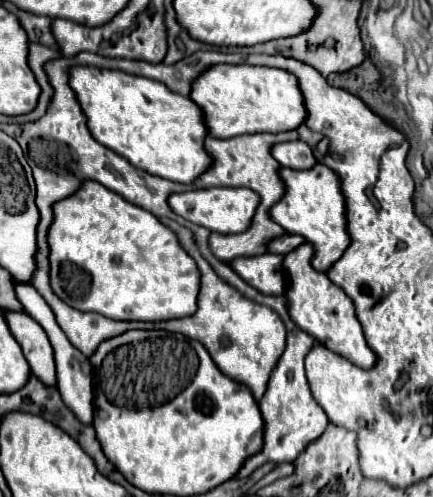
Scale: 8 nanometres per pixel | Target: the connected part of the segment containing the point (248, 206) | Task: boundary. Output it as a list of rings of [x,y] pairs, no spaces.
[[[213,186],[213,188],[201,188],[191,192],[177,192],[169,196],[169,206],[177,216],[183,216],[185,220],[205,226],[211,232],[221,234],[239,234],[245,232],[251,224],[251,218],[257,210],[259,198],[249,188],[225,188],[225,186]]]

